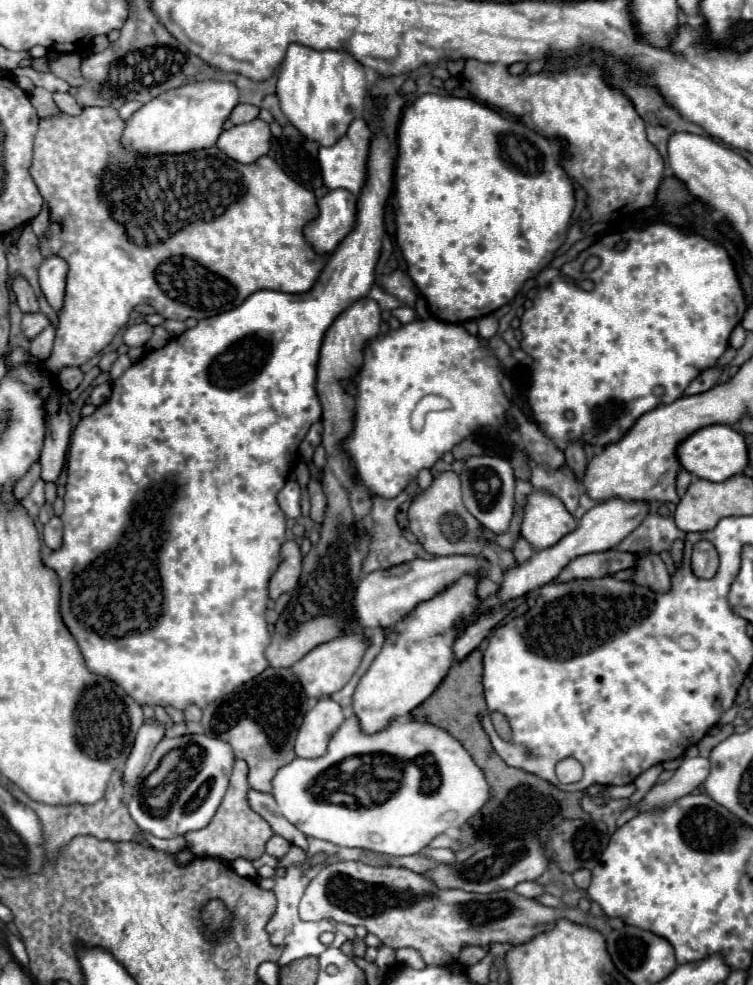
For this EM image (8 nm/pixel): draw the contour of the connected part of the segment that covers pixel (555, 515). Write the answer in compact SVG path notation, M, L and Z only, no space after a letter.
M536 489L526 497L522 535L534 549L552 547L574 529L574 517L556 495Z

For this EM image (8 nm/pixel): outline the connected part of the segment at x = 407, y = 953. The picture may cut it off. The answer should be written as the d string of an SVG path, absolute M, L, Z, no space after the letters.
M412 947L398 949L398 951L396 951L396 961L398 961L400 965L410 965L410 967L414 967L414 969L420 969L420 967L422 967L422 955L420 955L416 949L412 949Z

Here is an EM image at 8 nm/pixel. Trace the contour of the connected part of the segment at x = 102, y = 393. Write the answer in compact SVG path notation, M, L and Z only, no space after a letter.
M102 383L102 385L98 385L98 387L92 389L90 401L92 401L92 405L100 407L108 397L110 397L110 385L108 385L108 383Z

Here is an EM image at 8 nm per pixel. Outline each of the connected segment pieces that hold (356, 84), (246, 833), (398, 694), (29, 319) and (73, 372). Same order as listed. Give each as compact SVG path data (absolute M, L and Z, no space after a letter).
M298 43L288 47L288 53L278 67L276 95L280 99L282 113L306 139L320 145L332 145L346 133L348 125L364 113L364 101L368 93L364 67L344 51L308 51L308 47Z
M236 761L232 775L230 775L228 791L226 791L216 815L212 817L212 821L204 829L190 831L184 835L188 851L194 853L196 857L216 857L222 861L234 861L238 857L244 857L244 859L254 861L264 853L264 845L274 833L260 815L256 815L256 813L252 813L252 809L248 809L246 793L250 787L248 787L246 775L248 775L248 767L244 765L244 761Z
M464 575L456 585L448 587L434 599L420 603L408 617L394 625L392 635L386 637L382 651L362 675L354 691L352 709L362 733L372 735L386 729L390 721L408 715L434 693L454 663L452 641L458 637L454 623L460 621L460 617L468 617L472 605L478 601L474 595L476 583L478 575Z
M26 313L22 319L22 331L28 339L34 339L48 325L50 325L50 321L44 313Z
M64 367L60 373L58 373L58 379L60 379L60 385L66 389L66 391L74 391L80 383L82 383L82 369L80 367Z

